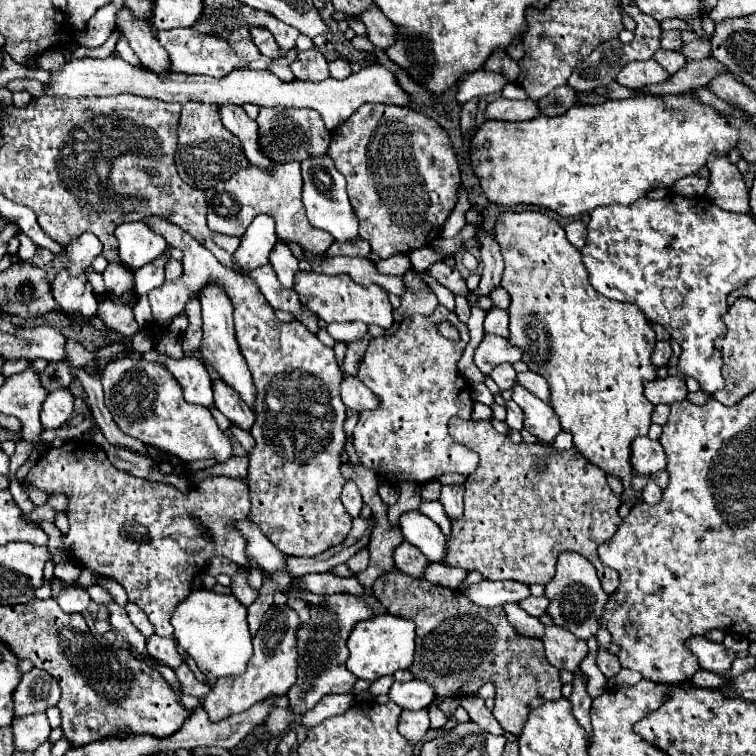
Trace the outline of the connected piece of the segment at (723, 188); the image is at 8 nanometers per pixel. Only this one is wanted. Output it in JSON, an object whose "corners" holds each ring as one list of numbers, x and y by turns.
{"corners":[[710,157,710,185,706,189,706,197,720,205,726,211,750,213,750,195,748,187,742,181,736,165,728,161,728,157]]}

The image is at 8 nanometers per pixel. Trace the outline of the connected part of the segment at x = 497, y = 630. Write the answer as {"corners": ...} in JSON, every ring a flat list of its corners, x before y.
{"corners":[[400,571,380,575,372,591,388,613,416,623,416,657,410,671,414,679,432,685,436,697,466,697,474,695,484,683,494,683,494,717,504,731,514,735,520,735,532,709,548,699,562,697,560,671,548,665,542,639,518,635,502,607,478,607,454,589,438,587]]}

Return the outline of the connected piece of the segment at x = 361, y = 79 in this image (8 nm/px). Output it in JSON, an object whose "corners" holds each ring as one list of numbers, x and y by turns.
{"corners":[[108,57,108,59,72,59,64,65,60,73,52,73,52,81,46,85,48,97,90,97,90,95,120,95,120,93,132,93,140,97,152,97,166,103,188,103,188,101,200,101,210,105,244,105,254,103,258,107,310,107,320,111,326,127,334,131,338,125,342,125,360,105,364,103,386,103,386,105,400,105,410,107,412,97,400,87,398,79,392,71,388,71,384,65,368,65,360,69,358,73,352,73,348,79,338,81,328,77,320,83,284,83,270,71,256,71,256,69,238,69,232,71,228,77,214,79,214,77,200,77,200,75,186,75,186,73,172,73,166,75,152,73,150,69,144,69,144,65,130,65,122,57]]}

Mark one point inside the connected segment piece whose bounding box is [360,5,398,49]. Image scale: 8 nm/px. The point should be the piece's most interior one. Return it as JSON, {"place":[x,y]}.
{"place":[381,32]}

